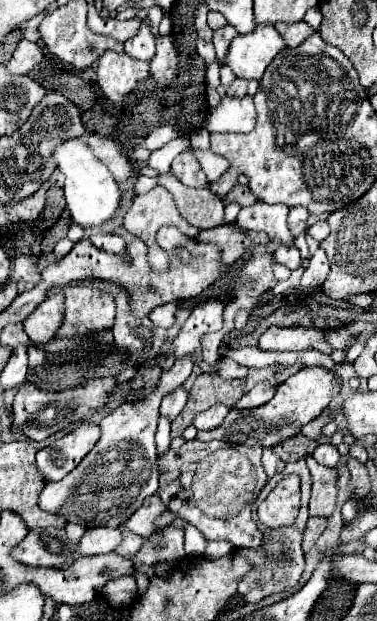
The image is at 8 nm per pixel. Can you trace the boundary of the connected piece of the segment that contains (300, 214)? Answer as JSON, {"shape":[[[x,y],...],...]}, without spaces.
{"shape":[[[296,206],[296,208],[290,208],[290,214],[288,214],[288,226],[290,226],[290,232],[296,236],[298,232],[304,232],[306,230],[306,218],[308,218],[308,210],[304,206]]]}

